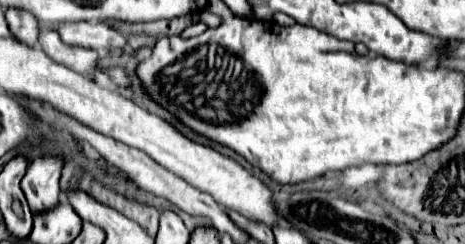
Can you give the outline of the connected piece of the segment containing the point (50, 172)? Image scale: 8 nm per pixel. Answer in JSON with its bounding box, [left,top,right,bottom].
[21,158,63,214]

